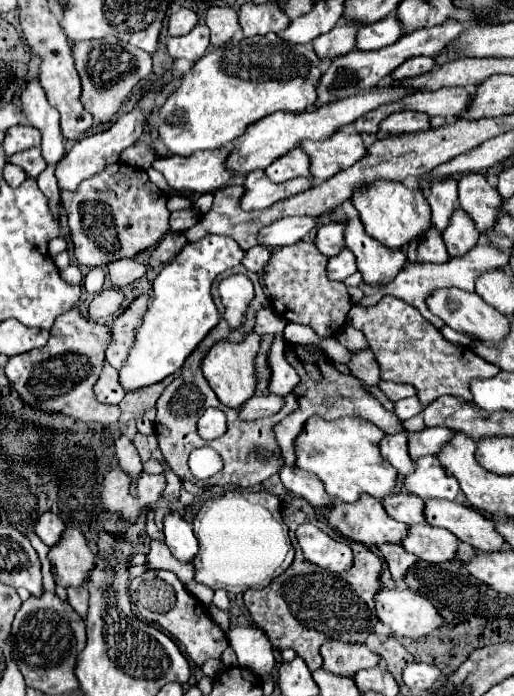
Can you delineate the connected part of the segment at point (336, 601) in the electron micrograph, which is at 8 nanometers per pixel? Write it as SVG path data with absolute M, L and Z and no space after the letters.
M294 497L292 501L284 503L282 507L284 523L290 527L290 539L296 549L294 563L286 573L282 573L278 579L274 579L268 587L256 591L250 589L244 593L244 605L250 611L252 621L266 631L270 643L276 649L294 649L308 665L310 671L322 667L320 659L320 645L330 637L350 641L350 643L364 643L368 633L372 633L374 625L378 623L378 617L374 613L374 595L380 589L380 569L382 561L376 553L372 553L366 545L348 541L352 553L354 553L354 565L350 571L344 573L330 573L310 561L304 559L304 553L296 541L296 527L302 523L316 523L324 533L330 533L332 539L340 541L340 535L332 531L330 525L326 525L314 511L310 503L306 503L302 497Z

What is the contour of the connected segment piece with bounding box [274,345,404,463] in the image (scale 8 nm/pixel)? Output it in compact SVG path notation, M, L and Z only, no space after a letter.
M290 345L286 351L284 351L284 357L286 361L296 369L296 373L300 375L300 383L294 387L294 397L298 401L298 409L292 411L288 417L284 417L276 427L274 427L274 433L276 433L276 443L282 451L282 457L286 459L286 463L294 463L294 439L298 435L298 431L302 431L302 423L306 423L306 419L310 415L320 415L324 419L334 419L334 417L340 417L340 415L330 415L330 409L336 405L336 403L348 403L348 409L342 409L346 411L348 415L356 415L356 417L362 417L362 419L368 419L372 421L376 427L380 427L382 431L386 433L396 433L396 431L404 431L400 427L400 421L394 413L388 413L382 403L368 391L368 387L352 377L352 375L344 375L340 373L334 363L330 363L330 359L322 353L322 351L316 351L316 349L304 349L304 347L296 347L296 345Z

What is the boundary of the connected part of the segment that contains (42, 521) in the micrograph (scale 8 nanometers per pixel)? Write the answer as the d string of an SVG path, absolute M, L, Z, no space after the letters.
M46 511L46 513L42 513L42 515L38 517L34 531L36 531L36 535L38 535L46 545L54 545L54 543L60 539L62 531L64 531L64 523L62 523L62 519L60 519L58 515Z

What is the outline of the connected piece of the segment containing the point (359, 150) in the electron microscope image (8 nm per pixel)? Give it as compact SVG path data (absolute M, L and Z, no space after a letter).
M336 131L336 135L330 135L328 139L312 141L304 139L298 143L298 147L310 157L310 173L316 181L326 181L338 171L354 165L362 155L366 155L366 147L362 143L362 137L346 135L342 131Z

